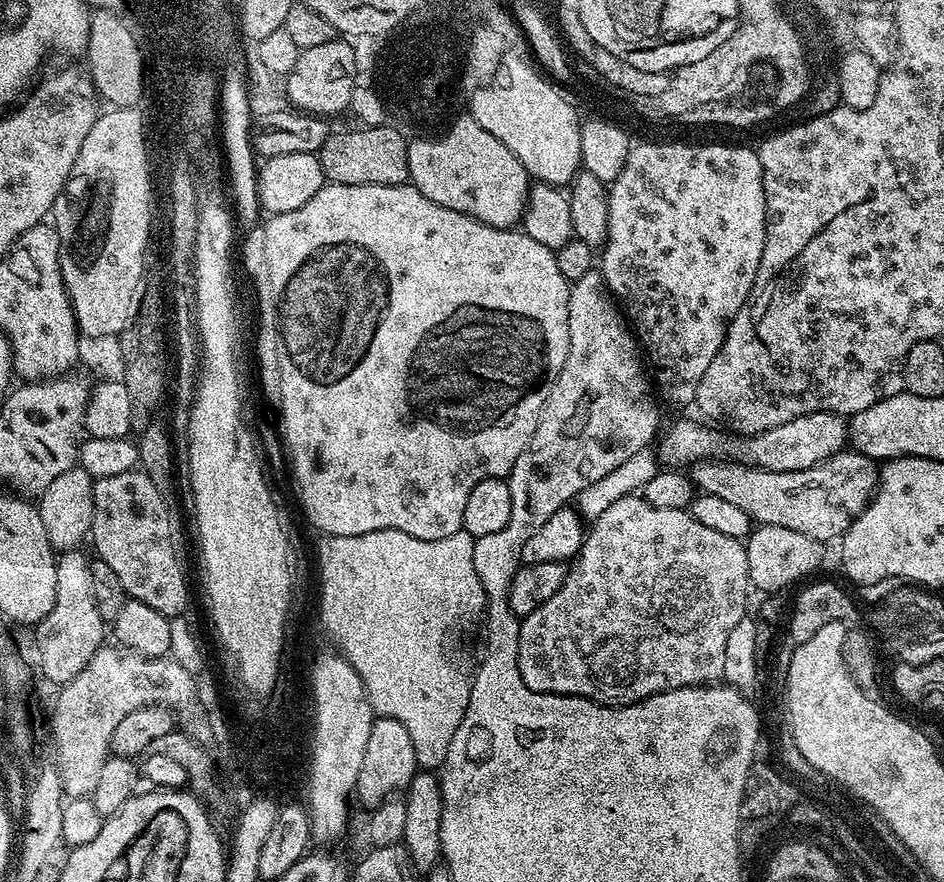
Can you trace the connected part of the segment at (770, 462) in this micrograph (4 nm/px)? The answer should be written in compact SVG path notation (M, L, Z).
M833 412L806 414L802 418L794 418L794 422L786 422L786 426L774 426L774 430L766 430L753 436L719 436L715 427L696 420L678 420L669 428L668 434L661 437L658 456L665 465L686 466L698 460L727 458L737 464L746 464L749 468L765 468L771 472L810 470L810 466L841 451L848 440L845 417L835 416Z

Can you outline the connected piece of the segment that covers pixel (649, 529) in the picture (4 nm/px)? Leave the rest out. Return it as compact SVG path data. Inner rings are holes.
M640 494L618 498L618 502L612 503L604 513L598 514L596 520L591 521L558 594L554 594L554 598L546 598L542 606L521 619L516 661L522 674L522 682L526 682L526 686L530 686L530 690L535 692L581 696L596 704L602 704L605 708L621 708L666 690L694 688L719 681L726 666L726 638L730 638L730 630L734 630L734 626L738 626L738 622L746 614L747 608L744 607L748 604L748 592L750 593L749 574L750 562L746 558L746 544L743 539L735 540L702 525L688 510L665 510L650 506L650 502L646 502Z

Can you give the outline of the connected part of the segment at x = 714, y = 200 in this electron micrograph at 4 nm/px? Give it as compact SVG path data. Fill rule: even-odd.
M639 144L630 150L626 158L626 166L622 166L622 174L610 182L608 190L608 236L604 239L602 251L598 256L598 271L603 276L609 293L618 301L629 325L638 337L639 347L646 357L654 377L655 387L661 401L669 400L672 404L695 405L698 394L698 382L710 362L714 362L714 354L722 346L733 318L742 310L750 290L754 286L754 278L758 274L758 266L762 262L762 250L766 242L766 198L762 186L762 166L760 153L748 148L731 148L728 144Z

